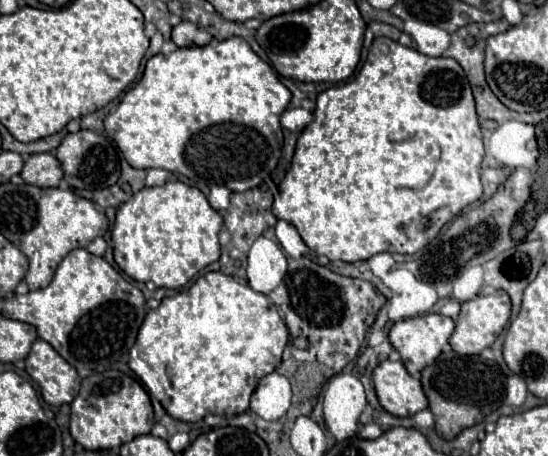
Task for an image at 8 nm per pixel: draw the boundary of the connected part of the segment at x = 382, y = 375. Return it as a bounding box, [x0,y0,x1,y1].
[372,361,428,417]

